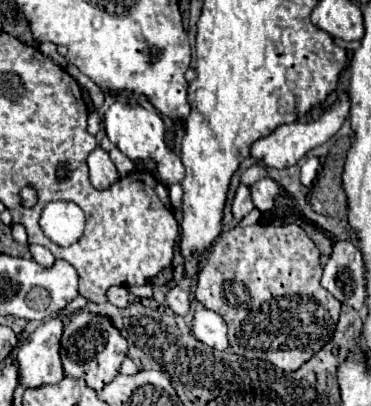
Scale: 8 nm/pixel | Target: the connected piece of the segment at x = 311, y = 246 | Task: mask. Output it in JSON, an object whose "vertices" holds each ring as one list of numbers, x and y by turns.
{"vertices":[[298,224,236,226,230,232,222,232,208,250,198,276,196,300,224,318,228,324,230,350,234,354,248,360,272,362,284,372,296,372,332,340,340,318,340,302,320,286,320,276,320,250]]}

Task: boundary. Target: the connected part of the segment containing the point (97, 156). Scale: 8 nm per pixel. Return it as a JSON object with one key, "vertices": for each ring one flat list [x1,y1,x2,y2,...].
{"vertices":[[96,148,88,156,88,168,90,168,90,182,96,190,108,190,114,182,120,180,114,162,110,160,108,152,104,152,102,148]]}

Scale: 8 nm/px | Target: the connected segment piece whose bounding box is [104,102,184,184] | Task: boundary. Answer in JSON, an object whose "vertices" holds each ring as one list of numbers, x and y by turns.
{"vertices":[[114,102,104,114,104,130,114,146,120,148,132,162,154,160,158,178,164,184,180,184,184,180,184,166,180,158,166,146,166,128,158,112,148,112,134,102]]}

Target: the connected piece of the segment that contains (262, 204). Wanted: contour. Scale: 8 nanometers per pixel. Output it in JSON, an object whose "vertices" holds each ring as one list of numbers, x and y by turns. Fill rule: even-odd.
{"vertices":[[262,178,258,180,256,184,250,186,250,192,252,192,252,200,254,200,254,206,260,210,260,212,266,212,274,206,274,200,280,192,280,186,270,180,270,178]]}

